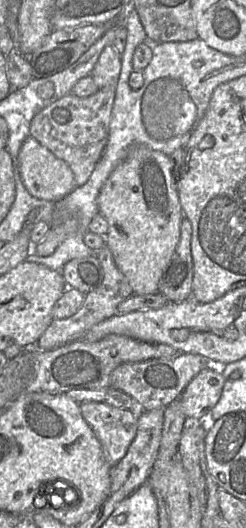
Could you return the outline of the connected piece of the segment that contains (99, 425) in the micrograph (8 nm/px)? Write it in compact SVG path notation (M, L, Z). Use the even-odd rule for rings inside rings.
M85 402L80 404L80 410L100 441L108 464L115 466L134 440L138 418L144 409L136 412L103 403Z

